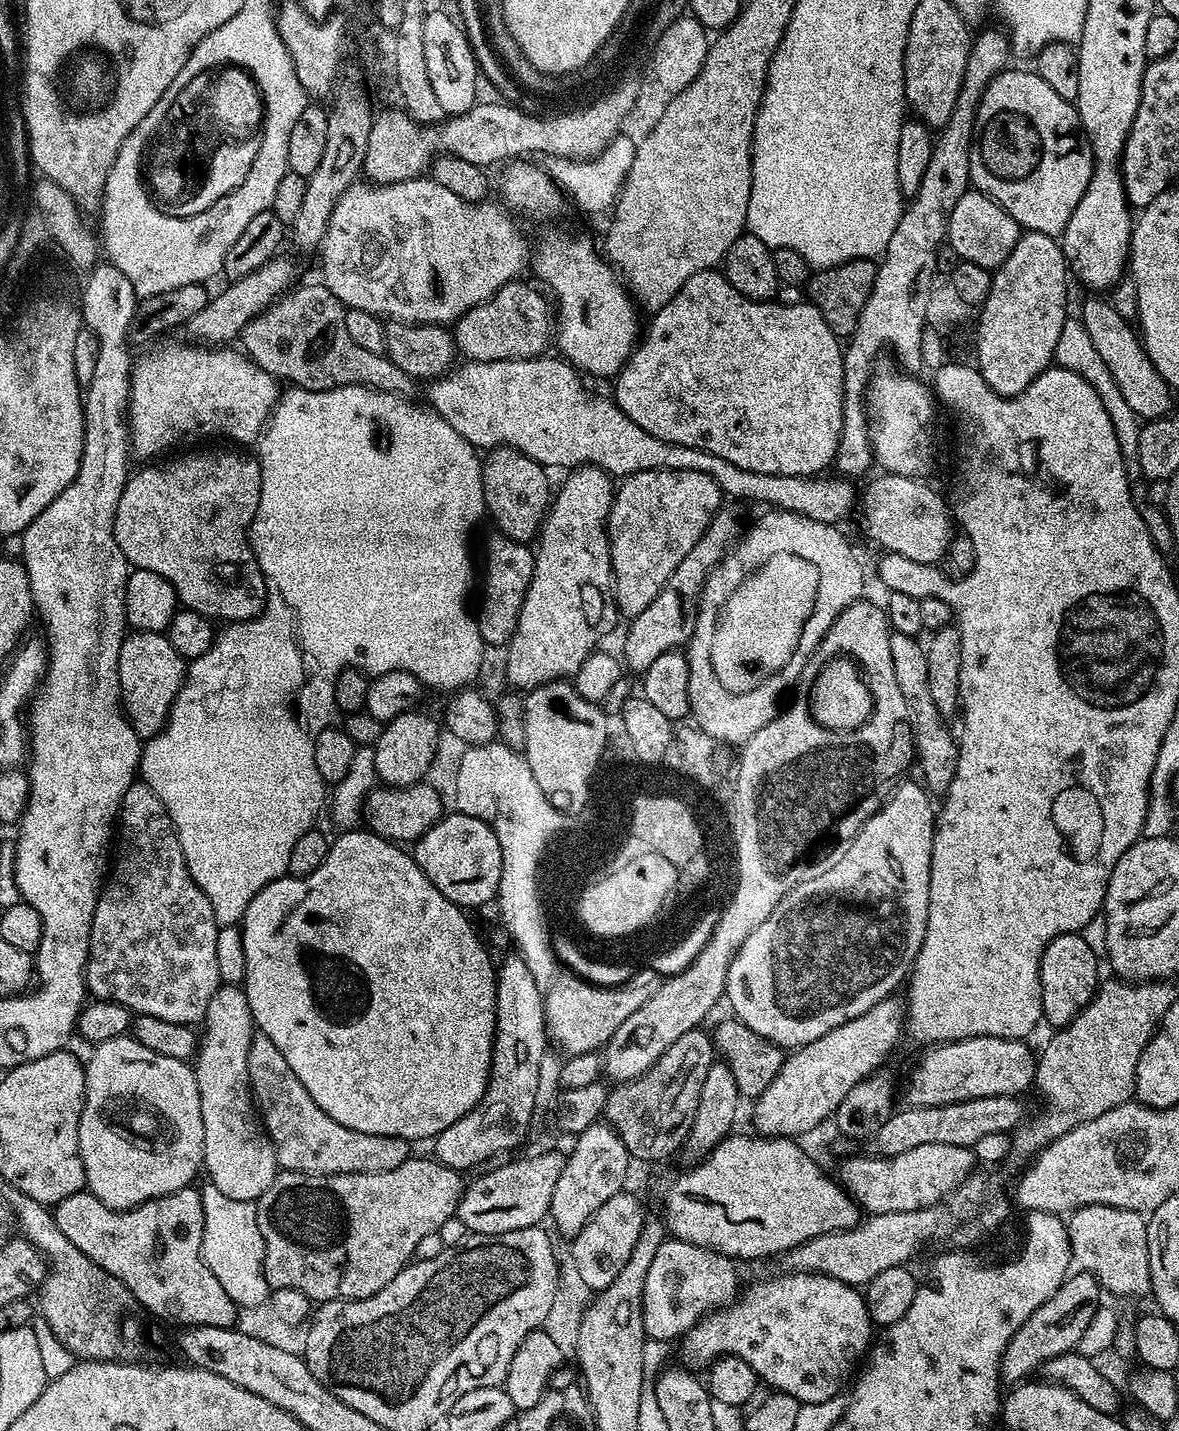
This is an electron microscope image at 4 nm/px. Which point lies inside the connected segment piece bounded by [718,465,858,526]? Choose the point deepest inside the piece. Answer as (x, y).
(822, 498)

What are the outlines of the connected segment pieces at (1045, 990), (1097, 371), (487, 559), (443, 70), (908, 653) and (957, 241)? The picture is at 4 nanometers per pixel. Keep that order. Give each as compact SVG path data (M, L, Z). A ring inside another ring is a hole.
M1074 932L1054 938L1046 946L1040 963L1040 993L1044 1008L1043 1019L1049 1020L1053 1029L1065 1028L1092 1001L1092 995L1101 979L1096 960L1097 952L1086 946L1083 935Z
M1079 318L1065 319L1062 334L1058 338L1054 360L1059 367L1074 370L1074 374L1086 378L1086 382L1094 386L1098 398L1102 398L1102 406L1106 406L1106 414L1110 414L1110 423L1114 426L1114 434L1118 437L1118 446L1122 450L1125 464L1135 465L1140 459L1138 442L1142 421L1134 414L1134 410L1130 410L1126 398L1122 398L1122 390L1118 390L1118 382L1114 382L1114 374L1106 370L1106 362L1102 362L1102 354L1094 350L1094 342L1090 342L1090 334L1086 334L1086 326Z
M503 534L495 535L489 538L484 548L484 597L480 600L480 613L477 611L474 619L485 645L489 649L503 649L516 632L518 614L532 581L536 557L527 543Z
M428 12L422 22L422 43L425 45L426 70L430 73L430 86L438 97L438 106L448 116L457 116L477 103L475 78L478 73L476 56L468 36L446 13Z
M892 632L890 654L894 657L894 674L898 678L902 698L906 698L906 710L910 710L914 756L918 761L918 768L920 764L921 770L924 771L923 783L929 793L943 794L947 792L956 773L958 744L953 733L951 736L944 725L947 724L945 717L941 716L938 706L934 706L934 700L930 698L930 678L926 678L925 645L917 637Z
M969 190L962 194L962 198L958 198L954 214L950 214L946 243L958 250L961 261L974 262L974 266L995 270L1002 262L1006 262L1006 258L1010 258L1021 235L1020 224L1014 222L1014 218L1010 218L1002 206L995 204L984 192Z

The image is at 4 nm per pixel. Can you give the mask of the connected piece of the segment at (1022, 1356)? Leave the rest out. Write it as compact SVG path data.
M1075 1273L1065 1277L1062 1286L1058 1288L1040 1306L1030 1314L1029 1318L1015 1332L1014 1338L1008 1340L1000 1359L1000 1377L1009 1384L1017 1384L1031 1377L1043 1364L1054 1357L1073 1351L1082 1333L1090 1326L1090 1321L1096 1313L1102 1289L1097 1280L1088 1273Z

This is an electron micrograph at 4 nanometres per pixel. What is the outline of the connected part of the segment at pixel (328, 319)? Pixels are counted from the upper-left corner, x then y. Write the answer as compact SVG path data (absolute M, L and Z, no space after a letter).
M322 282L296 286L253 317L240 331L238 344L257 368L266 370L277 381L289 380L289 385L311 392L325 392L347 384L364 384L393 394L410 391L414 387L412 377L391 364L387 355L370 354L370 350L362 350L362 346L350 338L345 311L343 302Z

